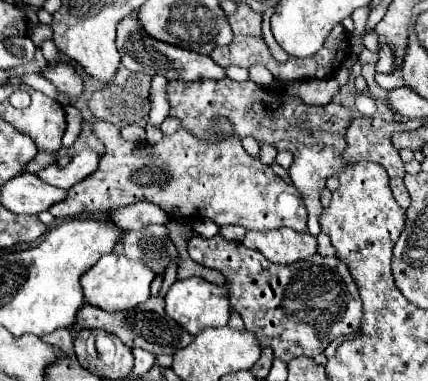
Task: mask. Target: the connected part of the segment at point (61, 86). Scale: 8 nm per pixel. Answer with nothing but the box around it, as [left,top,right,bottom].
[42,63,84,97]

